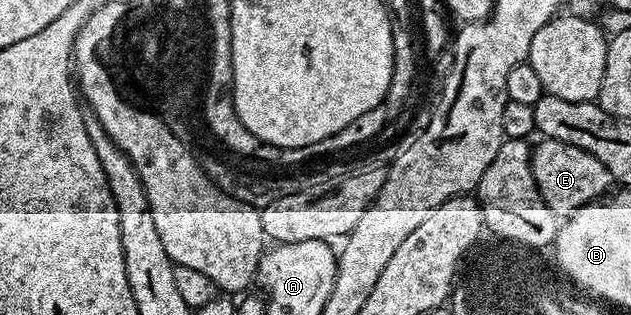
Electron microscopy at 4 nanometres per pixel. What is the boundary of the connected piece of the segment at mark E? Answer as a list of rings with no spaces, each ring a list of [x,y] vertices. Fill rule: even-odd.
[[[543,138],[538,142],[540,144],[536,143],[531,149],[533,178],[537,182],[537,190],[543,195],[543,201],[554,210],[556,217],[566,217],[612,191],[613,181],[609,170],[605,170],[605,166],[601,166],[593,154],[560,140]]]

